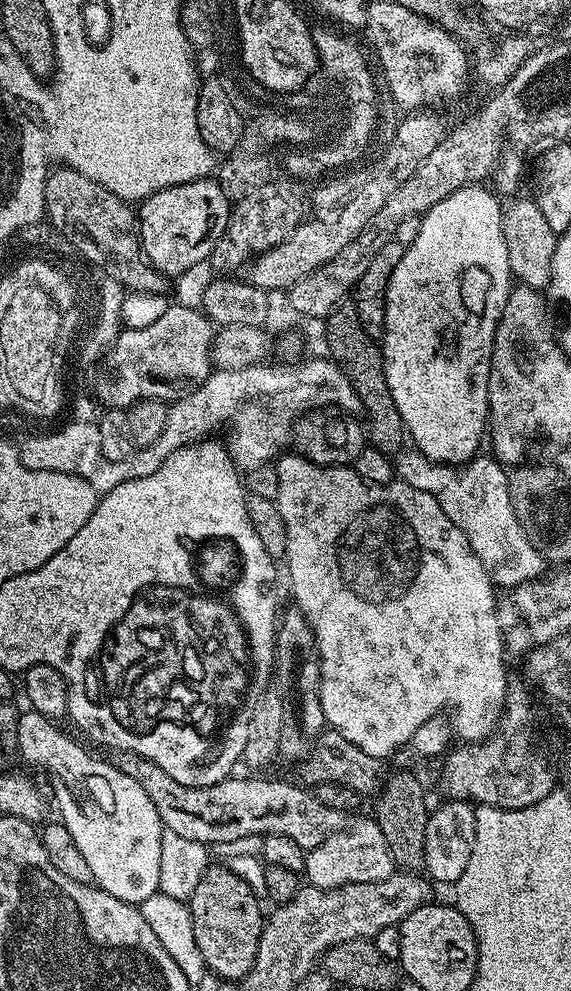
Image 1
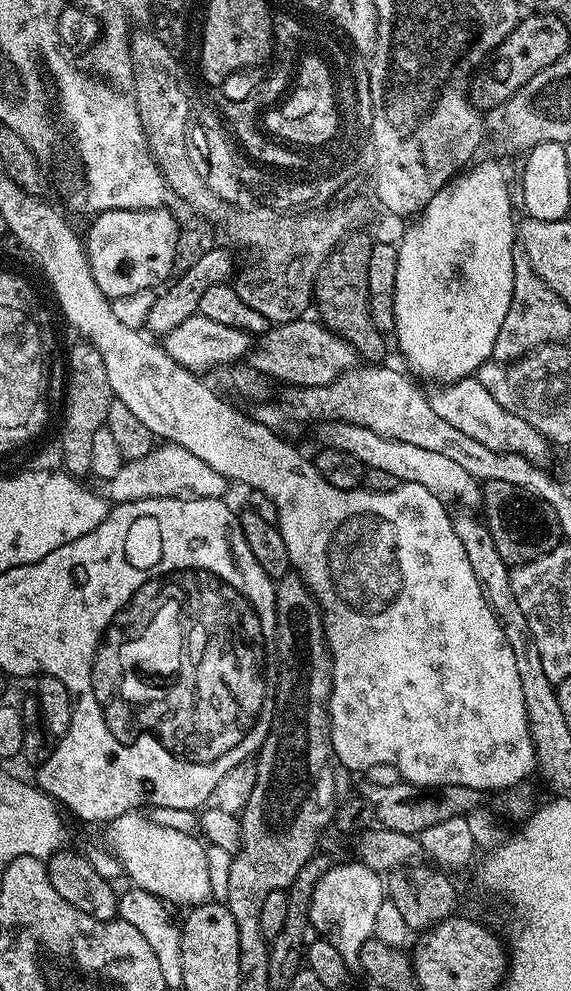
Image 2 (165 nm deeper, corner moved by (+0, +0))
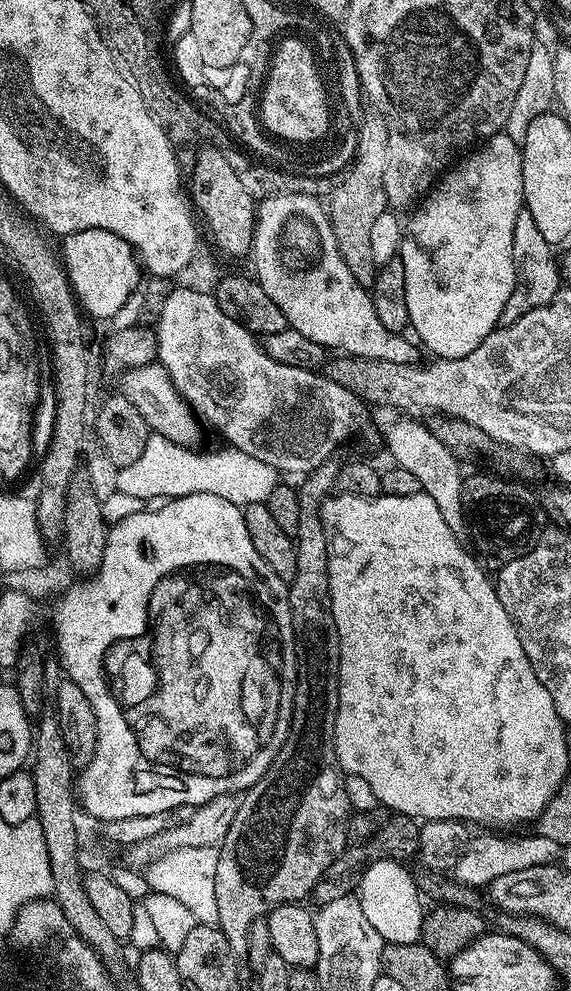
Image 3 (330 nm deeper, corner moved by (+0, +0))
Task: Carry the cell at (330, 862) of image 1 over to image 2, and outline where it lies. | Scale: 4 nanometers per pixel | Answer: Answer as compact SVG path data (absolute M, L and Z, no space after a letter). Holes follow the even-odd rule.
M353 862L353 864L333 863L331 868L318 878L314 894L310 898L309 925L316 928L321 937L327 938L336 947L338 954L349 962L359 961L362 946L373 939L378 918L378 906L386 898L386 880L381 873L370 866Z

